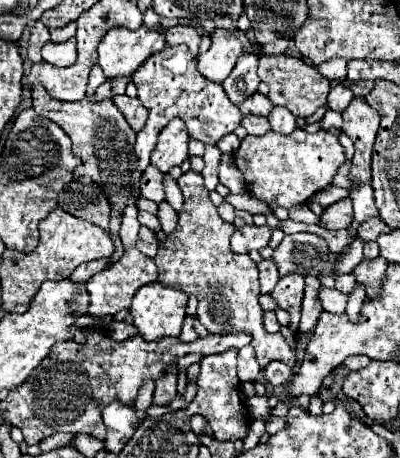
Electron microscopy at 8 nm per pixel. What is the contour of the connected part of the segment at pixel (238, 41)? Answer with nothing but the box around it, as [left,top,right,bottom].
[198,30,262,82]

